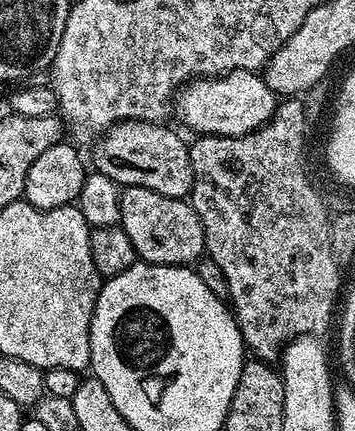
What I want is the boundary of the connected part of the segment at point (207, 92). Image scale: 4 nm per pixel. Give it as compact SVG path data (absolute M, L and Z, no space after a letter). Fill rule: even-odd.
M228 71L219 77L201 77L184 84L174 96L176 115L200 135L245 135L272 120L278 97L255 71Z

